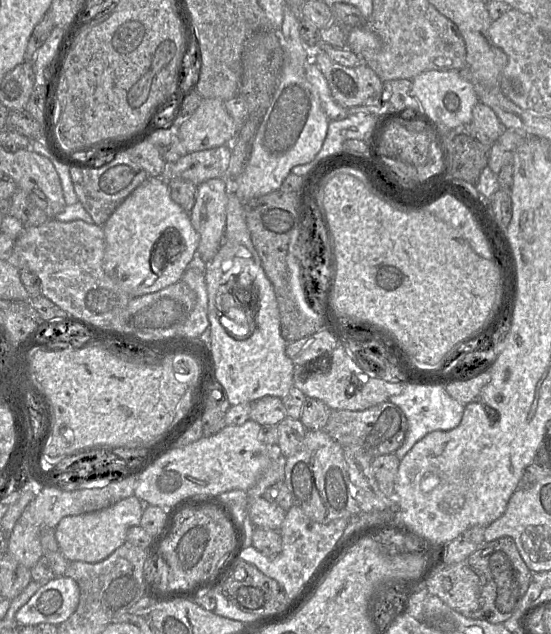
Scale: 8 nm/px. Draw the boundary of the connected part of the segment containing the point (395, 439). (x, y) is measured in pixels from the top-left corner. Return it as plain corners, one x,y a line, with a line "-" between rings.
385,401
365,410
331,410
323,430
342,447
360,448
374,458
395,453
402,446
406,439
407,420
397,405

